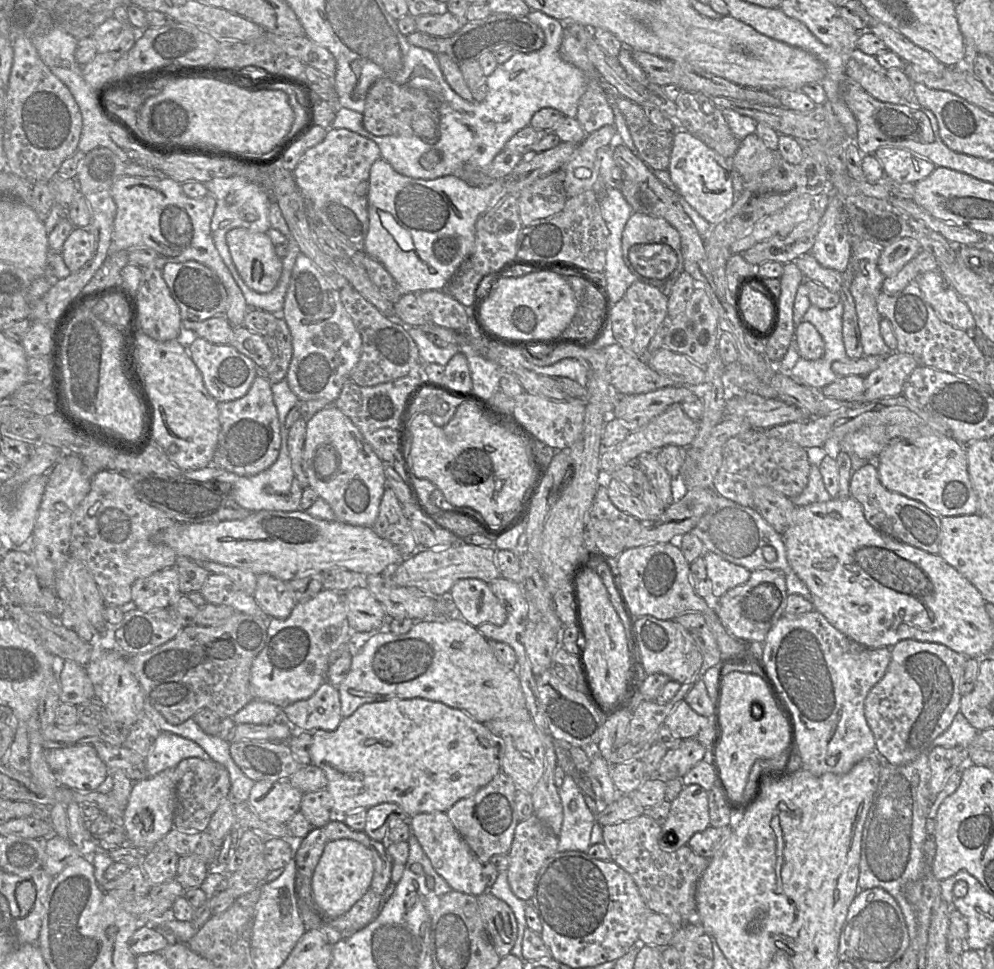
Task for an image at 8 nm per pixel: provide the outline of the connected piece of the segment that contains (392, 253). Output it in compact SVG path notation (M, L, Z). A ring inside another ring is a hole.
M383 159L370 169L369 228L364 253L379 261L401 289L401 296L423 291L444 291L471 253L475 224L502 188L502 180L487 187L473 187L448 175L433 180L399 174Z

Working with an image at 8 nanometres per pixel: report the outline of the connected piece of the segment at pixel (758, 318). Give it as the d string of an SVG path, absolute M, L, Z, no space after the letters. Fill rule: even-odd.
M755 287L744 289L741 309L745 318L761 329L772 328L776 310L773 300Z

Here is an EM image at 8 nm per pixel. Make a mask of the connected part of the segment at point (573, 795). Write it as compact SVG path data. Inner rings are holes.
M566 776L559 787L563 804L563 823L558 835L558 852L587 852L592 845L592 830L597 822L596 815L589 809L585 794L582 793L572 776Z

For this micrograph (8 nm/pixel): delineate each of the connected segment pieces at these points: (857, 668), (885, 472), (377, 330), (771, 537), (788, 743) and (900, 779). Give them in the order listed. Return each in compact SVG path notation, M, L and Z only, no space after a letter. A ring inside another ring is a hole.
M817 610L799 615L786 615L785 612L761 643L759 658L792 714L796 749L804 770L814 775L841 775L848 773L861 760L878 756L874 735L865 718L864 705L869 691L888 668L890 648L868 648L855 642L836 629Z
M952 436L893 440L875 459L875 466L886 489L922 503L939 517L978 513L978 499L968 474L966 446Z
M351 285L340 289L341 302L361 335L360 358L350 373L349 380L361 387L376 386L408 375L420 361L416 343L408 331L388 320Z
M718 496L716 502L689 531L703 543L707 551L747 568L749 571L780 569L785 575L789 594L799 594L811 601L805 583L790 566L782 534L778 533L755 509Z
M732 671L723 675L716 706L717 714L715 717L719 727L719 737L711 750L713 763L718 768L730 797L737 800L741 806L747 806L752 802L752 797L750 795L744 798L744 791L752 766L759 759L773 758L783 752L789 761L794 746L791 729L780 712L770 686L761 677L752 673Z
M958 712L951 725L935 738L915 760L894 765L880 758L880 777L872 806L864 824L859 863L860 890L883 888L899 904L905 918L910 947L917 952L918 923L913 908L905 896L905 886L925 873L924 843L929 838L926 817L930 807L930 753L939 746L969 748L978 734L966 717Z

